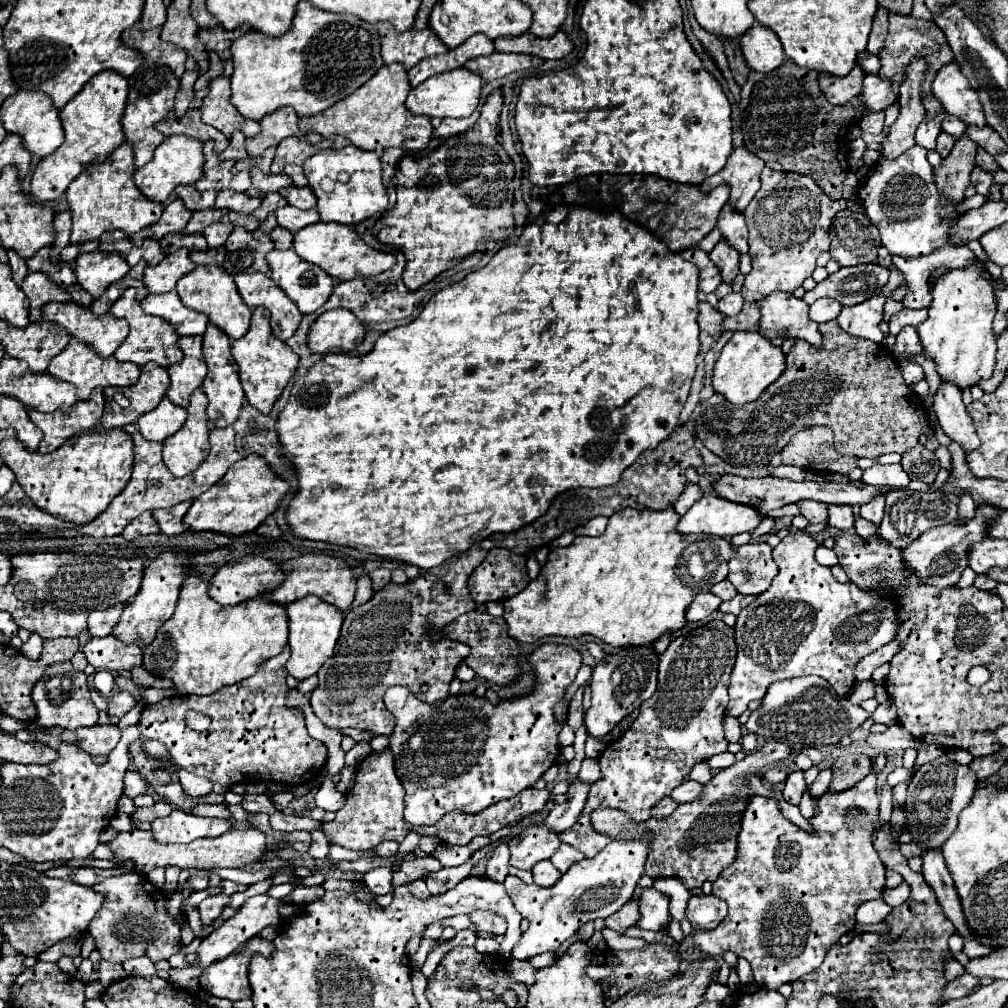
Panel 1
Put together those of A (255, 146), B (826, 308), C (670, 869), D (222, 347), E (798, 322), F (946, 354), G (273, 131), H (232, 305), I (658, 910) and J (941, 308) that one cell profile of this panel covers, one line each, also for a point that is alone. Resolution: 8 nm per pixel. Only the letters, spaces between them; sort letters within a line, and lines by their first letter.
A G
B
C
D
E
F J
H
I

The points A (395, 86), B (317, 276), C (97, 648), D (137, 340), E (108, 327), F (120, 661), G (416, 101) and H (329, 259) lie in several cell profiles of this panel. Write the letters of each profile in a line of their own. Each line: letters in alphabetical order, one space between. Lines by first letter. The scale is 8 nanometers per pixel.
A
B
C F
D
E
G
H

